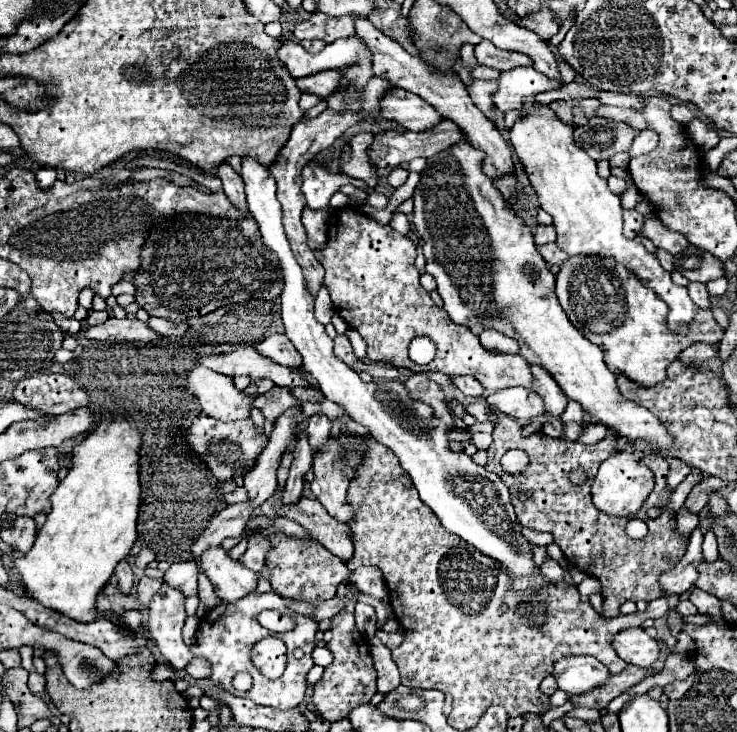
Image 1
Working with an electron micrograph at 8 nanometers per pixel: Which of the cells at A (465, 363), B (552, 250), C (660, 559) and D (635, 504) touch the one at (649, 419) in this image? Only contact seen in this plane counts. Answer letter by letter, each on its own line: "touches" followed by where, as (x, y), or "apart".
A: touches (454, 321)
B: touches (541, 255)
C: touches (570, 439)
D: touches (643, 441)

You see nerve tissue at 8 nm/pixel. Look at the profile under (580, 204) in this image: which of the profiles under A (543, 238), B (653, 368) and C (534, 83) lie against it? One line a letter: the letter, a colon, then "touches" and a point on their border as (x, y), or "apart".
A: touches (555, 233)
B: touches (613, 261)
C: touches (524, 100)

